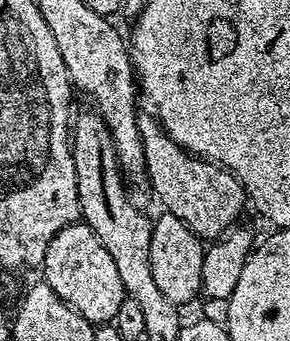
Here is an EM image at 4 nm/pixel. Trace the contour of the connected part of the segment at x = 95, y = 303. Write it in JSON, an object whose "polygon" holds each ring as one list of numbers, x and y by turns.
{"polygon":[[82,221,69,224,65,229,61,229,61,233,57,233,57,237,53,237,53,241,49,241,49,249,45,253,41,274,45,282,53,289,53,293,61,297,63,303,68,303,78,315,85,317,85,321,93,325,114,321,117,317,117,309,121,309,125,298,121,276,117,273,117,264,113,261,113,257,109,257,109,252,105,250,105,245,101,245,93,229,89,229]]}

